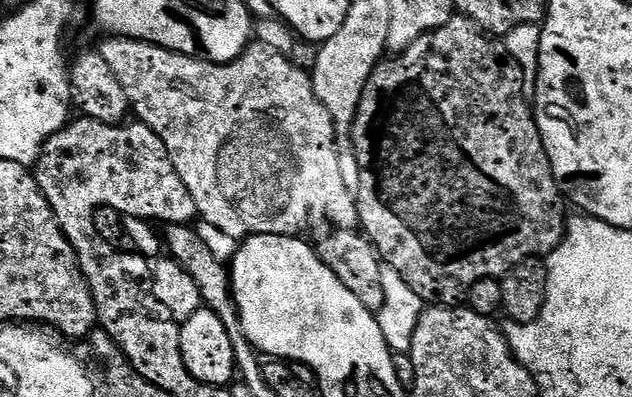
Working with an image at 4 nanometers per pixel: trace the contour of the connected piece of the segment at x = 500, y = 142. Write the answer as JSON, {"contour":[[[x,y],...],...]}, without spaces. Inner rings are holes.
{"contour":[[[463,16],[452,17],[449,22],[442,24],[442,28],[434,28],[430,32],[418,36],[418,40],[414,40],[414,44],[410,44],[406,49],[399,51],[395,56],[392,56],[392,59],[389,57],[387,60],[381,61],[380,65],[374,68],[374,72],[368,77],[368,83],[362,92],[362,98],[358,100],[356,115],[352,121],[352,147],[358,160],[358,184],[354,187],[354,197],[356,199],[356,213],[359,225],[362,227],[368,241],[375,246],[383,265],[394,268],[394,272],[398,272],[398,276],[402,276],[402,280],[406,280],[406,284],[410,284],[410,288],[420,297],[421,303],[424,304],[455,307],[467,299],[468,289],[474,284],[478,284],[478,280],[486,280],[487,278],[501,279],[504,275],[510,273],[514,267],[522,264],[528,258],[543,259],[545,256],[551,255],[555,251],[556,245],[559,242],[563,242],[566,233],[566,218],[564,222],[566,199],[560,192],[560,186],[556,182],[556,178],[552,175],[552,165],[548,159],[548,153],[544,147],[542,136],[538,132],[538,124],[536,123],[533,107],[530,105],[529,99],[528,102],[524,99],[524,74],[520,71],[521,63],[501,43],[500,47],[496,42],[499,41],[495,37],[485,34],[470,19]]]}

